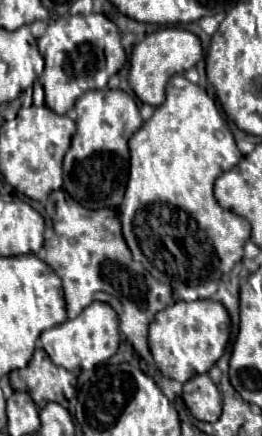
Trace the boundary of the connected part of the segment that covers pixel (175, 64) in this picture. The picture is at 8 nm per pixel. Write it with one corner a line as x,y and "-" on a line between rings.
181,27
157,29
157,31
149,33
133,49
131,61
129,61
129,85
143,103
157,107
165,101
165,85
167,85
169,77
175,73
185,73
187,69
195,67
201,57
203,57
201,41
191,31
185,31

